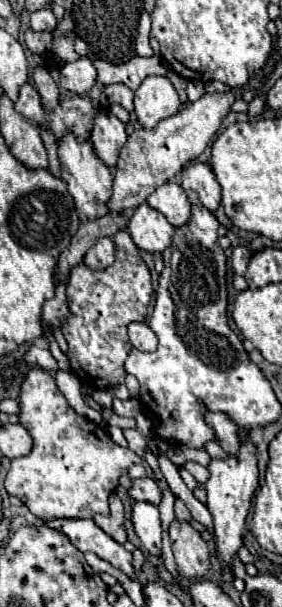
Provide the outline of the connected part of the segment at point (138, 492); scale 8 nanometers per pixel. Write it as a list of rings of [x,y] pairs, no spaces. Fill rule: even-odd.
[[[150,477],[134,479],[134,481],[132,481],[132,487],[128,489],[128,493],[130,493],[132,499],[136,499],[136,501],[148,501],[148,503],[154,503],[154,505],[158,505],[160,499],[162,499],[160,487],[158,487],[156,481],[150,479]]]

